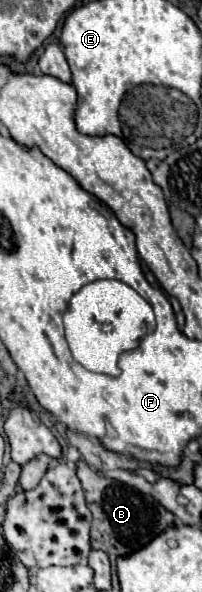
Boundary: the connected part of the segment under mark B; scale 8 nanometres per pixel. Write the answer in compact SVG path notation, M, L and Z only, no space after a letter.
M84 460L76 462L76 474L86 492L86 504L94 516L92 530L90 530L92 548L108 554L108 558L112 562L112 572L116 572L116 556L138 550L142 544L146 544L148 540L158 536L158 532L162 532L174 524L174 514L170 510L166 510L150 494L138 492L132 486L118 484L114 480L100 476Z

